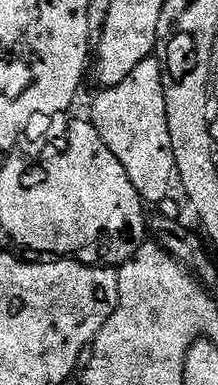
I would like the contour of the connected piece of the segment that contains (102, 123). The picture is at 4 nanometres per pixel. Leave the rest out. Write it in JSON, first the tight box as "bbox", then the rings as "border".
{"bbox":[90,56,176,203],"border":[[[153,56],[142,60],[122,84],[114,84],[99,91],[101,94],[92,102],[90,121],[98,136],[118,156],[118,164],[126,168],[130,184],[145,203],[164,202],[174,190],[176,161],[174,148],[170,144],[170,124],[166,116],[164,95],[164,67],[160,59]]]}

